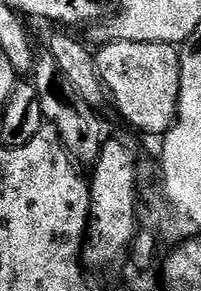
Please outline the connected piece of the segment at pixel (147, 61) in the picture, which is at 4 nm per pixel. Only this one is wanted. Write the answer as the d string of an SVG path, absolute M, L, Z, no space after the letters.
M110 40L99 45L94 52L96 73L104 83L104 91L110 97L110 104L120 111L120 116L132 128L145 132L148 136L163 137L176 123L176 111L180 105L180 53L175 44L159 44L158 42L126 42Z

